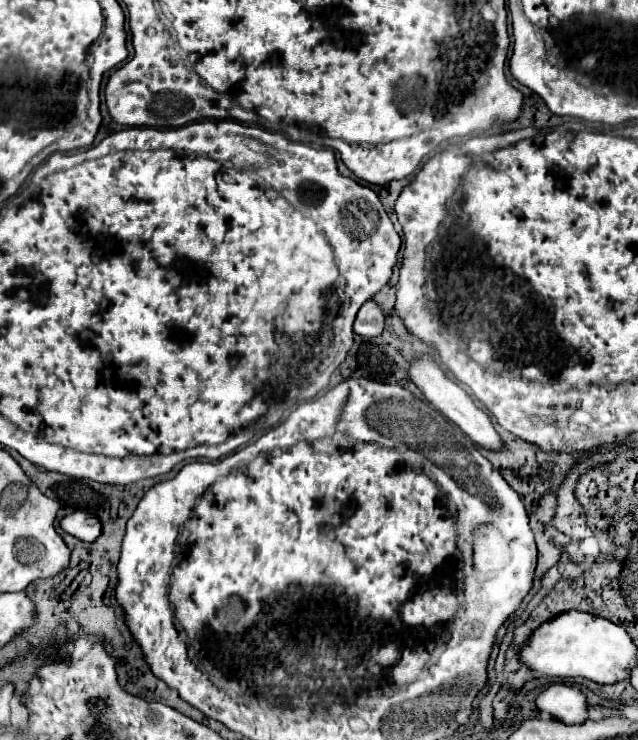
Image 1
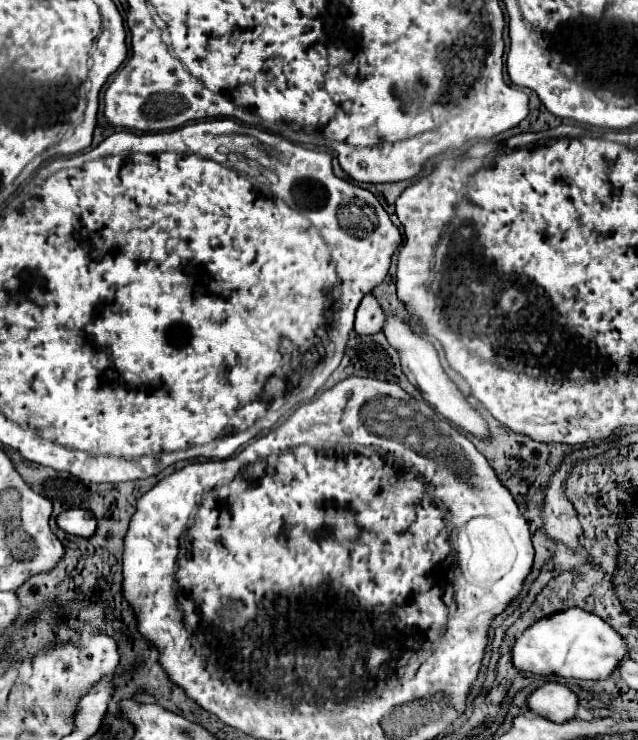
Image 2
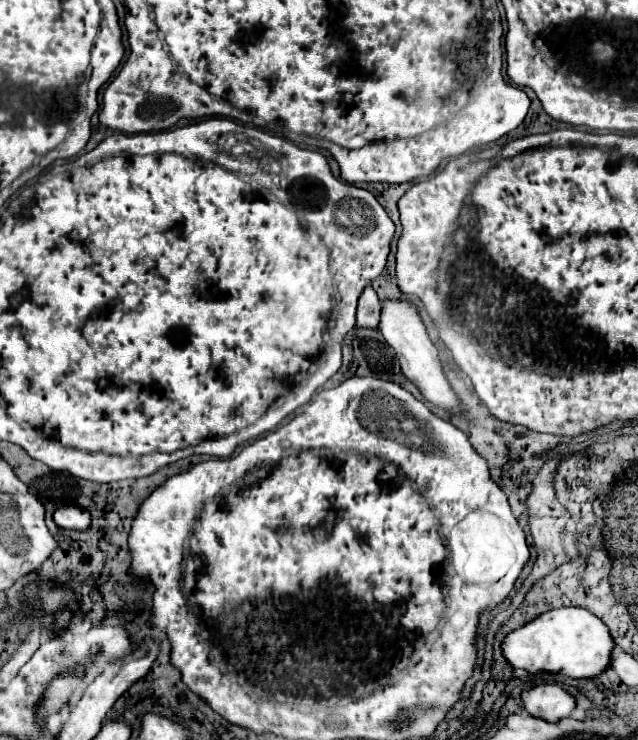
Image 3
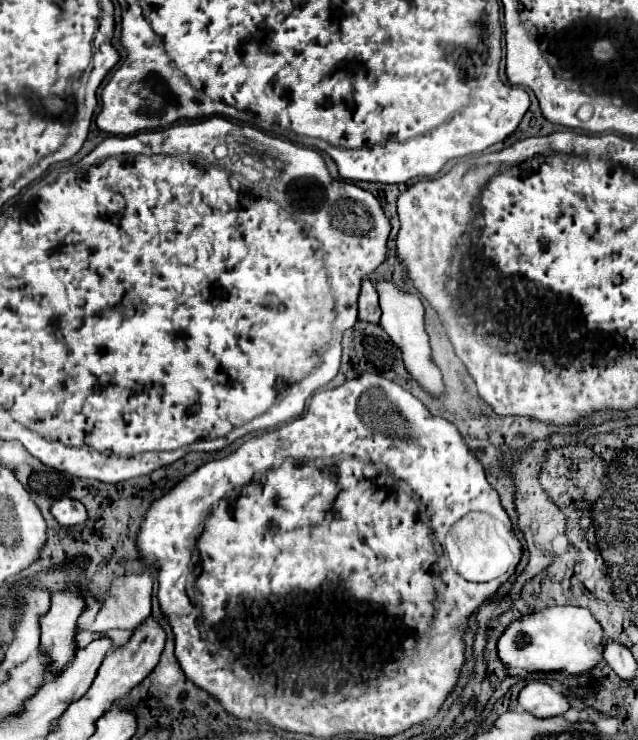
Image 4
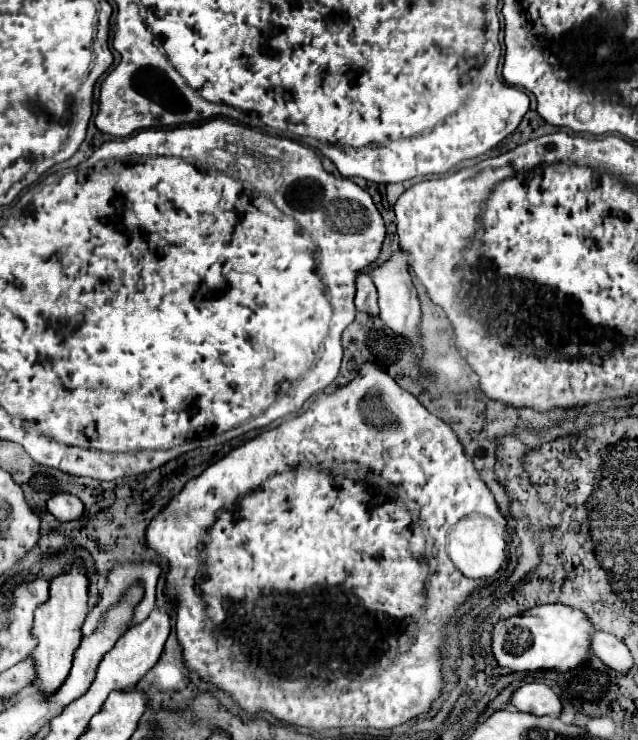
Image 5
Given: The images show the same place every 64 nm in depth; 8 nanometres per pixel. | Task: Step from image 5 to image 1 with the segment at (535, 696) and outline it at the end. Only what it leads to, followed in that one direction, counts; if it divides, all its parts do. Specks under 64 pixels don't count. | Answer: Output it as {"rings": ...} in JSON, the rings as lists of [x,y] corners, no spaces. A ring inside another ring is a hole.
{"rings":[[[552,684],[538,694],[540,712],[552,714],[564,724],[582,724],[588,718],[588,698],[576,688],[566,684]]]}

